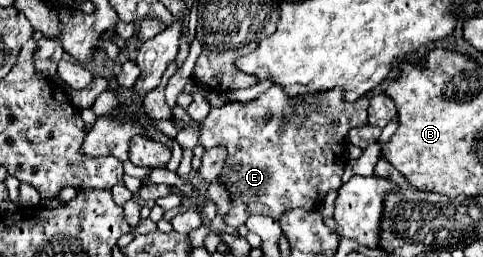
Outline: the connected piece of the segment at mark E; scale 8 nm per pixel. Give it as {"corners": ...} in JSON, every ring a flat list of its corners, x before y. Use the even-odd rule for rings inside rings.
{"corners":[[273,85,249,103,211,109,199,123,199,145,205,149,217,145,227,149,219,183,229,193,231,209,223,215,223,221,237,229,249,215,279,219,287,209,317,209,327,191,341,187,345,135,359,123,367,123,367,99,347,103,343,101,343,89,315,93,315,97,303,97,303,101,287,101,283,89],[263,113,271,113,271,121,259,121]]}

